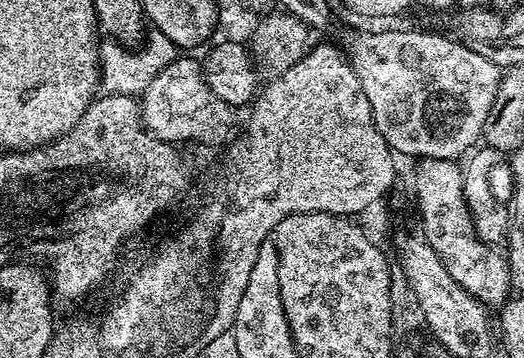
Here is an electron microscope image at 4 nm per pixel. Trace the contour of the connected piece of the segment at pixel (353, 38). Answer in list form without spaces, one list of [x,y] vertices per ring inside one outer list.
[[[355,28],[343,31],[337,39],[367,94],[376,127],[394,153],[418,159],[455,160],[468,153],[484,135],[487,116],[498,92],[501,70],[484,53],[455,40],[441,34],[415,30],[379,30],[370,33]]]

